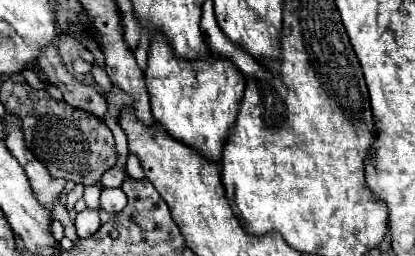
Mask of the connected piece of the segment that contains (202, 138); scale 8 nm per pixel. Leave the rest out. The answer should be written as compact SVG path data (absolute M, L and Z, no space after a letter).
M156 36L156 40L150 40L144 78L154 120L176 140L194 146L200 154L218 162L222 158L222 144L236 122L238 104L244 96L246 78L242 72L230 60L216 54L212 54L212 60L200 60L200 64L184 64L184 60L176 60L172 48Z

